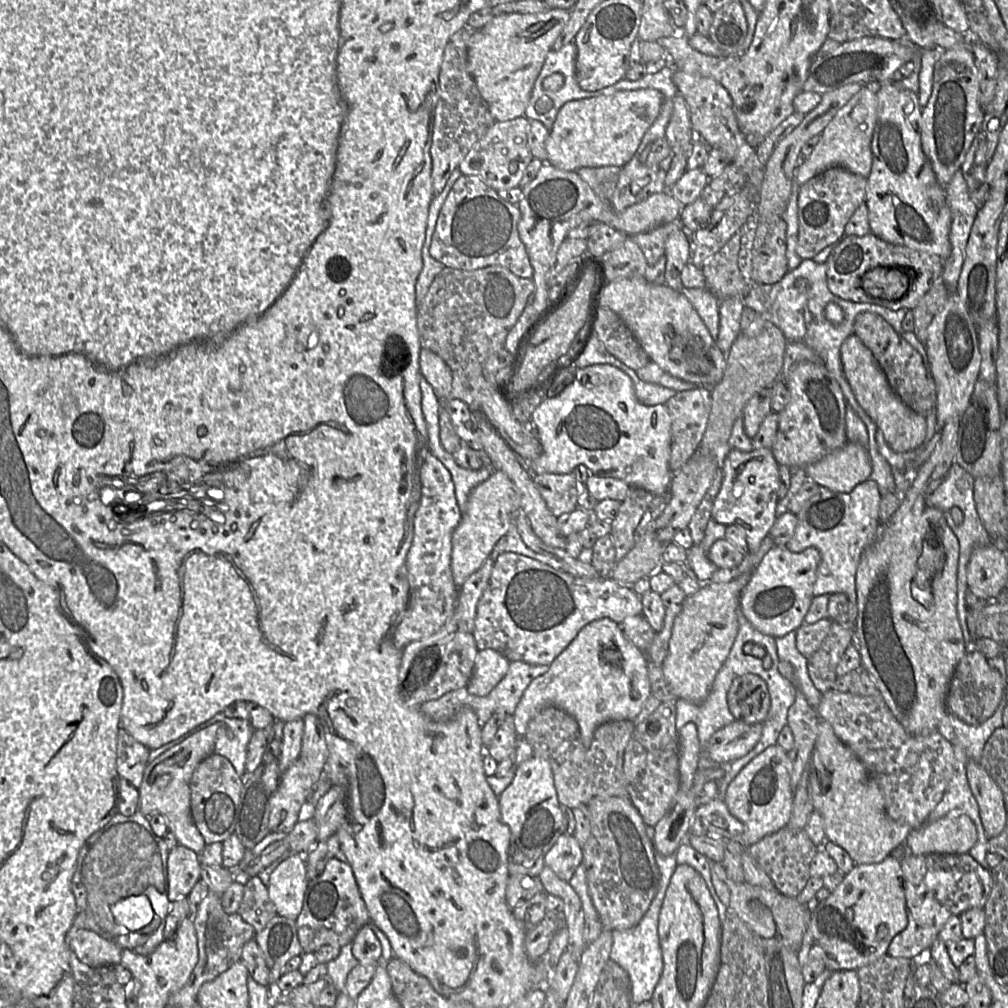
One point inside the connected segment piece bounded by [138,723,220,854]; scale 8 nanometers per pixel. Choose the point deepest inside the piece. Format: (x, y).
(165, 790)

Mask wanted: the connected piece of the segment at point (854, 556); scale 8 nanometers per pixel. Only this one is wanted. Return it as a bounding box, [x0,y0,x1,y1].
[786,479,881,621]

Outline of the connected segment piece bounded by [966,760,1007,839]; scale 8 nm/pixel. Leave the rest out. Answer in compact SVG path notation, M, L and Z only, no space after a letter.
M974 760L966 763L970 789L979 806L980 818L988 839L999 835L1006 824L1003 793L984 768Z

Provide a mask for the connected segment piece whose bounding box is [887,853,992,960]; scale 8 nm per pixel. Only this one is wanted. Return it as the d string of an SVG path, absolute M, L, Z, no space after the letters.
M969 853L964 854L906 854L901 859L902 879L906 898L908 924L891 941L887 955L895 958L920 960L926 956L927 950L937 940L940 930L951 916L959 916L963 912L979 908L983 909L992 888L991 869L980 865Z

